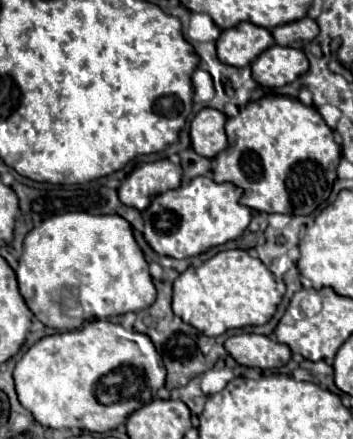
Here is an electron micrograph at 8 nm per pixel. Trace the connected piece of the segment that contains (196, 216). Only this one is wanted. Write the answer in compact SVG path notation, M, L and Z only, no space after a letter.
M195 177L189 183L157 195L143 211L143 237L159 255L187 259L211 247L237 239L251 221L251 209L239 203L241 189L229 183L215 183L209 177Z

